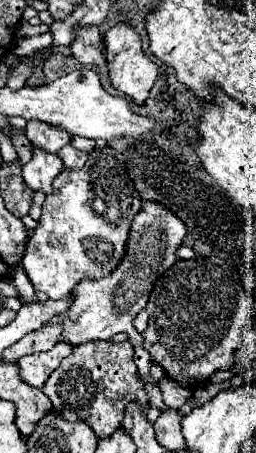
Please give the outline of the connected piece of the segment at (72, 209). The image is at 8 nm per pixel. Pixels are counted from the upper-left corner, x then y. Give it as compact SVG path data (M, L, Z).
M108 144L96 146L90 152L88 162L78 168L64 168L54 180L54 192L46 198L42 206L42 216L38 220L38 228L28 240L28 248L22 258L22 268L26 276L32 280L36 290L48 294L48 298L58 300L64 298L80 280L84 278L100 278L106 276L116 260L124 252L124 244L128 240L128 230L132 216L140 210L140 194L134 188L132 178L126 172L126 160L120 152L110 148Z

